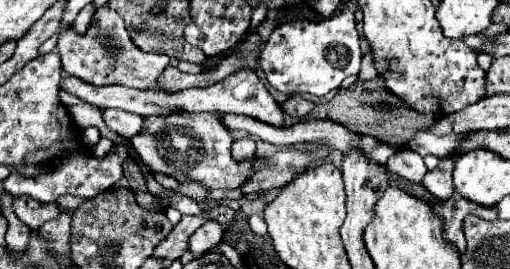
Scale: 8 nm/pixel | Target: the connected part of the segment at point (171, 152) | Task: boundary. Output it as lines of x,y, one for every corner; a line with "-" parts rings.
173,112
169,116
151,116
147,118
147,132
141,132
131,138
131,146
137,154
141,154
143,162
155,170
163,172
179,182
197,180
209,190
219,188
241,188
253,176
253,162
263,160
255,152
251,160
235,162
231,153
232,135
219,122
219,114
201,112

